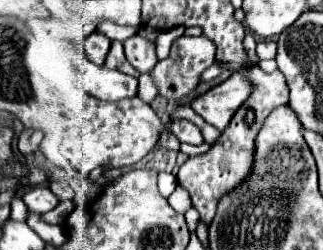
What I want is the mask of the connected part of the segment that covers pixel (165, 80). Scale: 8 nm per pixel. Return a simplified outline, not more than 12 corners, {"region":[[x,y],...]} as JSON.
{"region":[[178,37],[150,71],[158,95],[180,103],[200,85],[216,47]]}

